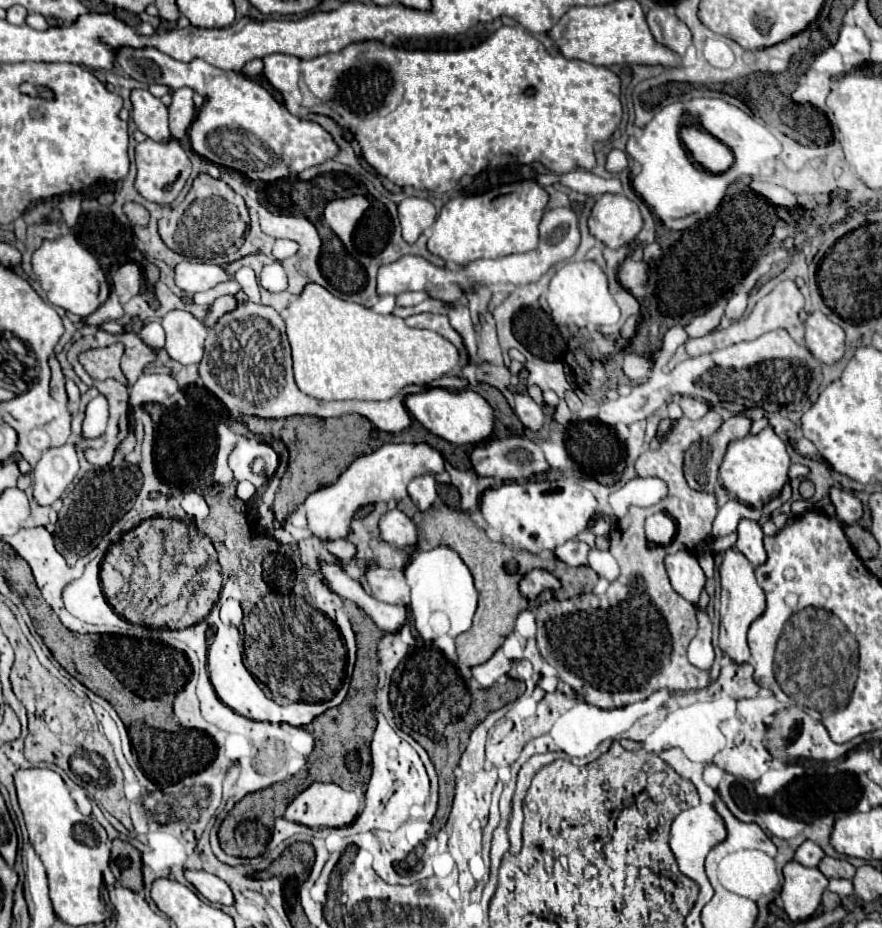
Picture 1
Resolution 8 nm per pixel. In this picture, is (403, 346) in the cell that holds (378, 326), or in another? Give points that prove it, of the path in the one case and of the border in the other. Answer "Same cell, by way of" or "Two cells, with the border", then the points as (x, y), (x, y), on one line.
Same cell, by way of (388, 339)

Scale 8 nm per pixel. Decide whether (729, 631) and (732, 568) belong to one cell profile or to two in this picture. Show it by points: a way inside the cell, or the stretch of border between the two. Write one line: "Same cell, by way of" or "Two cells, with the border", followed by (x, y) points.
Same cell, by way of (732, 611)

